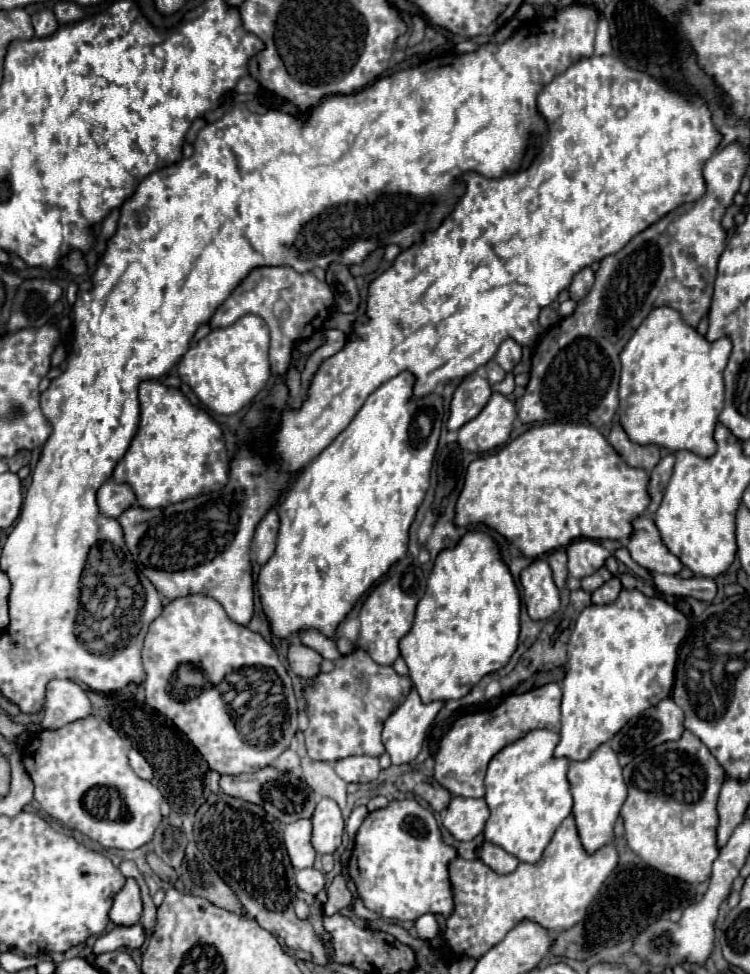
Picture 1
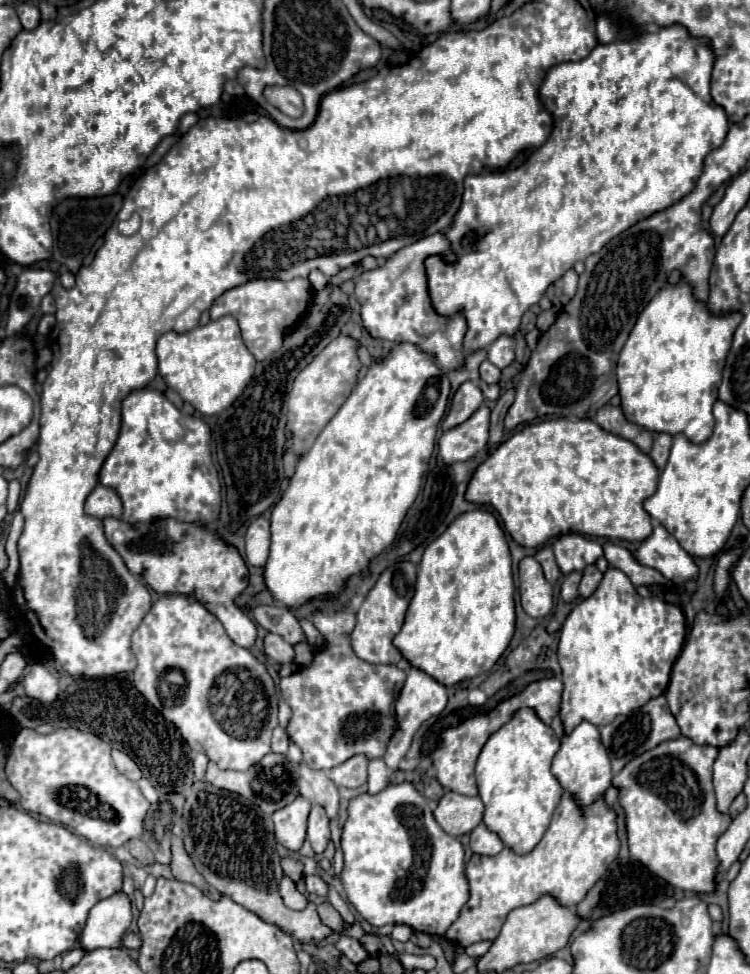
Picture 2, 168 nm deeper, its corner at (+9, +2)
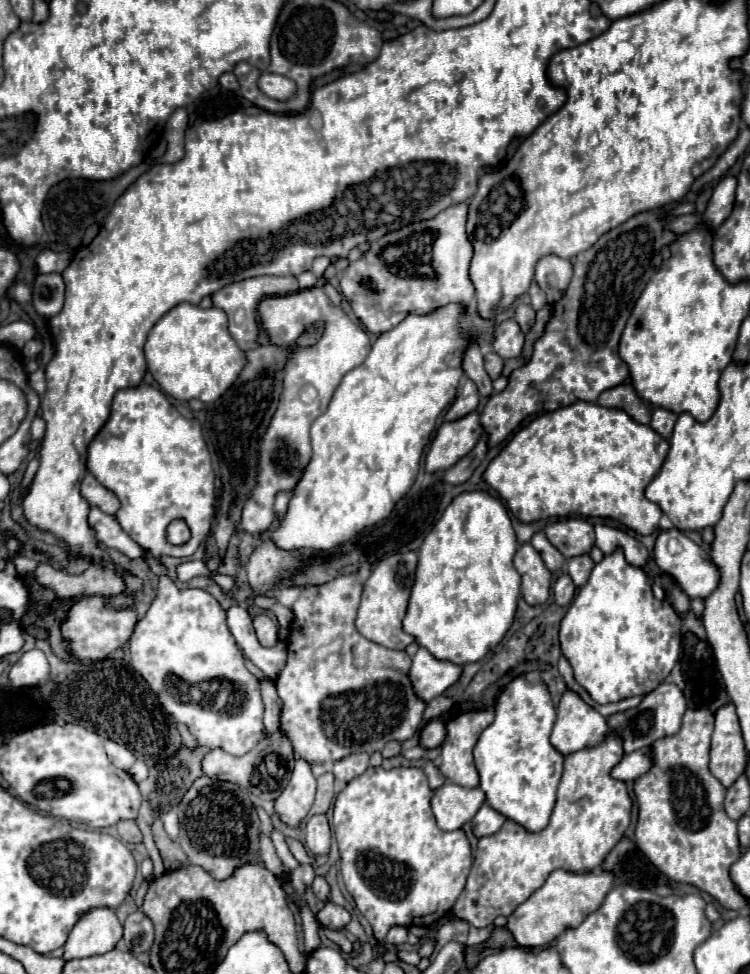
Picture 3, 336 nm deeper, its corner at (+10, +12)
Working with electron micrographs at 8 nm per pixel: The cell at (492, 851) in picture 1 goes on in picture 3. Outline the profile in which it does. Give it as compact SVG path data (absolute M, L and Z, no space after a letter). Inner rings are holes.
M484 804L484 806L478 810L478 814L472 818L474 836L476 836L476 838L492 836L492 834L496 834L496 832L502 828L504 822L506 822L506 818L504 818L500 812L496 812L496 810L490 808L488 804Z

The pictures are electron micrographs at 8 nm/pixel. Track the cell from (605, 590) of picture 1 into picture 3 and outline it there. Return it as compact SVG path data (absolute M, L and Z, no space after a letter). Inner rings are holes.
M588 554L568 560L568 574L572 576L576 586L584 586L586 584L592 568L594 568L594 560Z

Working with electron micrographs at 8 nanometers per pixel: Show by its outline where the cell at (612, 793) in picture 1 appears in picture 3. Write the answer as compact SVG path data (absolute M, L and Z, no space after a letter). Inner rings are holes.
M566 690L558 704L558 720L550 736L552 746L562 756L570 756L578 750L588 750L602 744L606 734L606 718L590 708L574 692Z

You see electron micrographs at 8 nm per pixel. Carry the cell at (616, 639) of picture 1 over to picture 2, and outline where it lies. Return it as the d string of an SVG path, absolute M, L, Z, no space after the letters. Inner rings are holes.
M609 568L603 574L599 588L585 600L581 600L571 614L567 616L561 628L559 640L559 666L563 670L563 702L561 702L561 720L565 732L569 734L577 724L589 720L591 724L605 726L615 720L619 714L629 714L645 706L655 696L661 696L669 686L671 668L685 642L685 616L683 610L667 604L659 598L643 598L637 594L631 580L625 572Z

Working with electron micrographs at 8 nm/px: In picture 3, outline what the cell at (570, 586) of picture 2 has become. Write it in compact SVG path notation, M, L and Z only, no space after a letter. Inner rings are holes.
M562 574L554 584L554 600L560 606L566 606L574 598L574 592L576 592L576 586L574 586L572 578L568 574Z

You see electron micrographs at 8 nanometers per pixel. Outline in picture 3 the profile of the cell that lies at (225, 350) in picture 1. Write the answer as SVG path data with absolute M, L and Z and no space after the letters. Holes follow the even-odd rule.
M188 302L174 306L154 324L144 352L154 380L176 400L218 400L234 384L236 376L246 364L246 352L228 332L226 312L216 306L204 310Z

